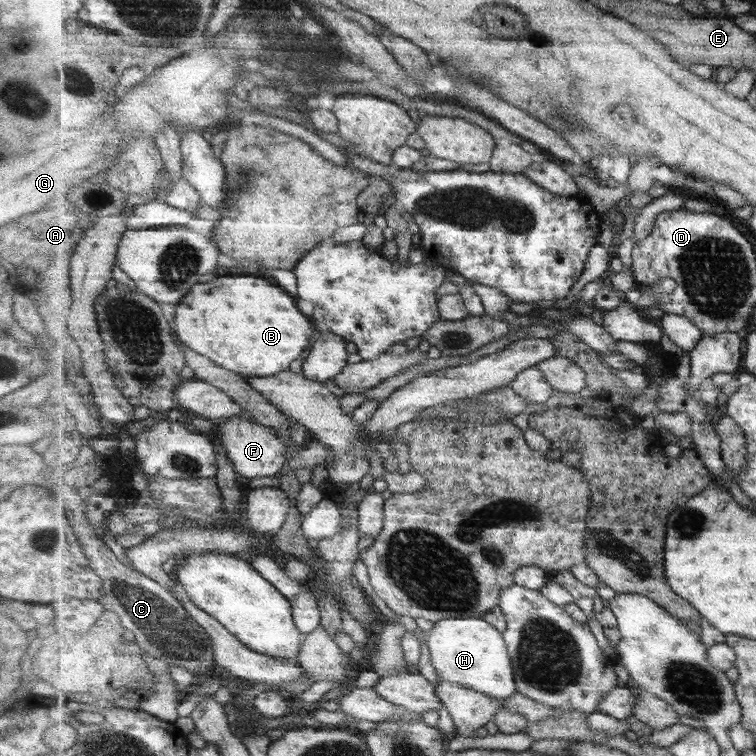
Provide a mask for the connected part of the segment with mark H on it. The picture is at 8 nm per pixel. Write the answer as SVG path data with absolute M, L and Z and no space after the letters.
M449 618L434 624L428 632L427 647L431 663L438 676L488 694L496 699L508 699L518 690L513 660L504 633L484 618Z

